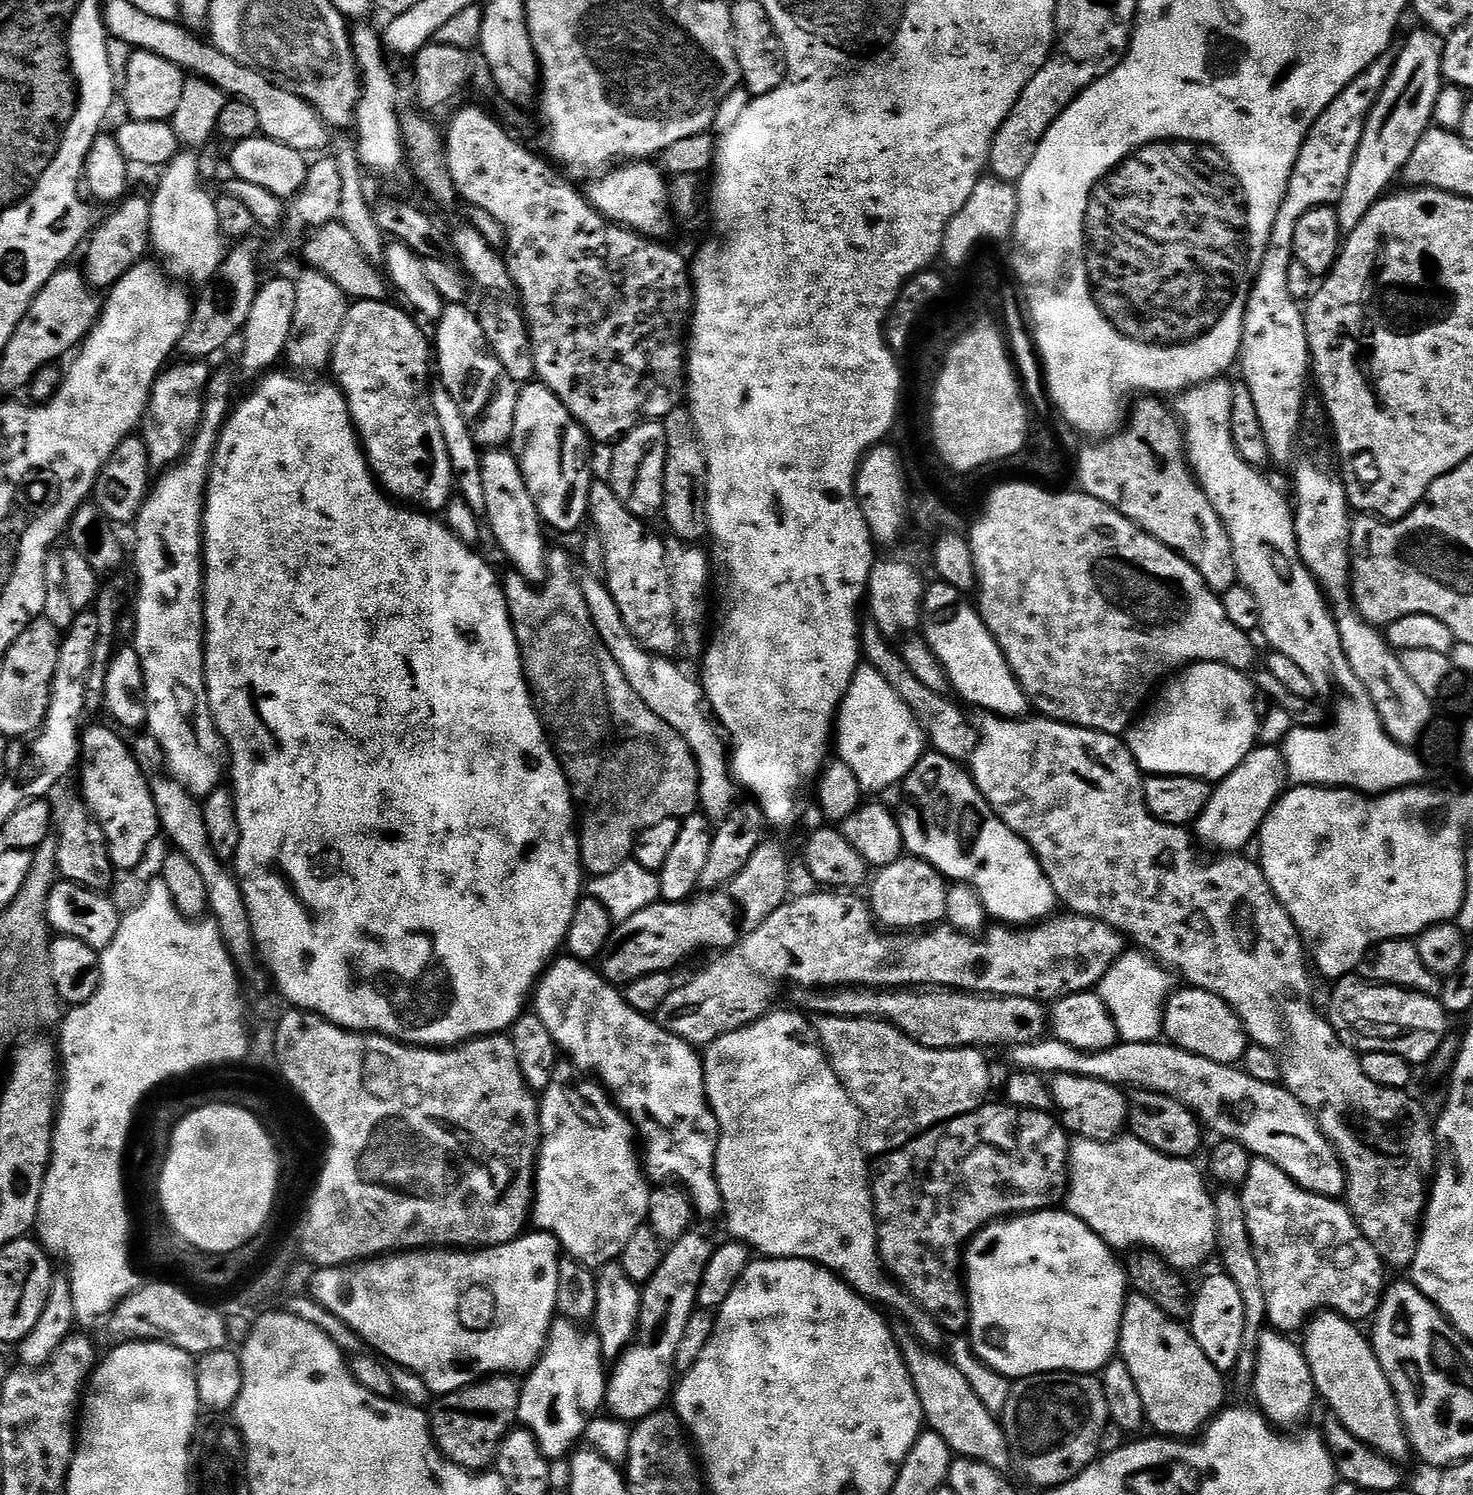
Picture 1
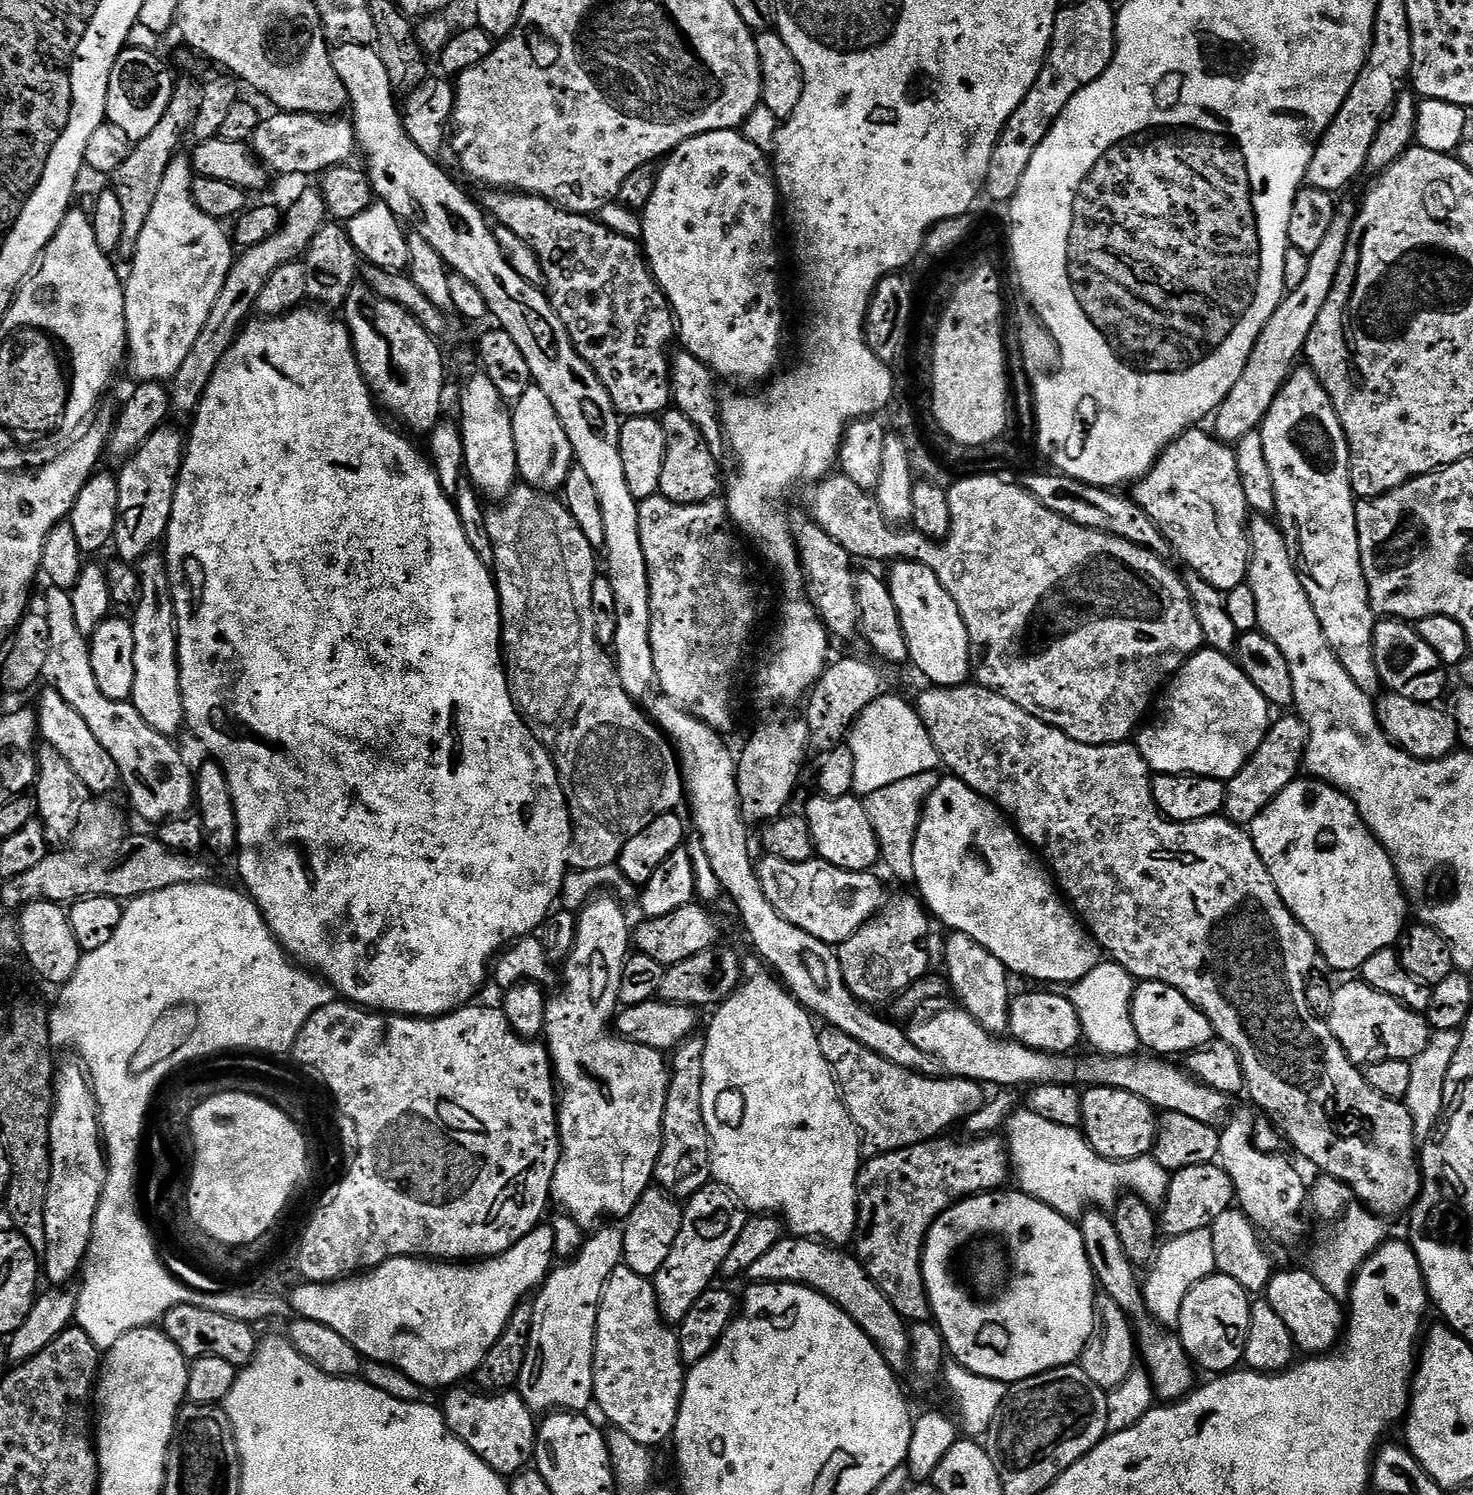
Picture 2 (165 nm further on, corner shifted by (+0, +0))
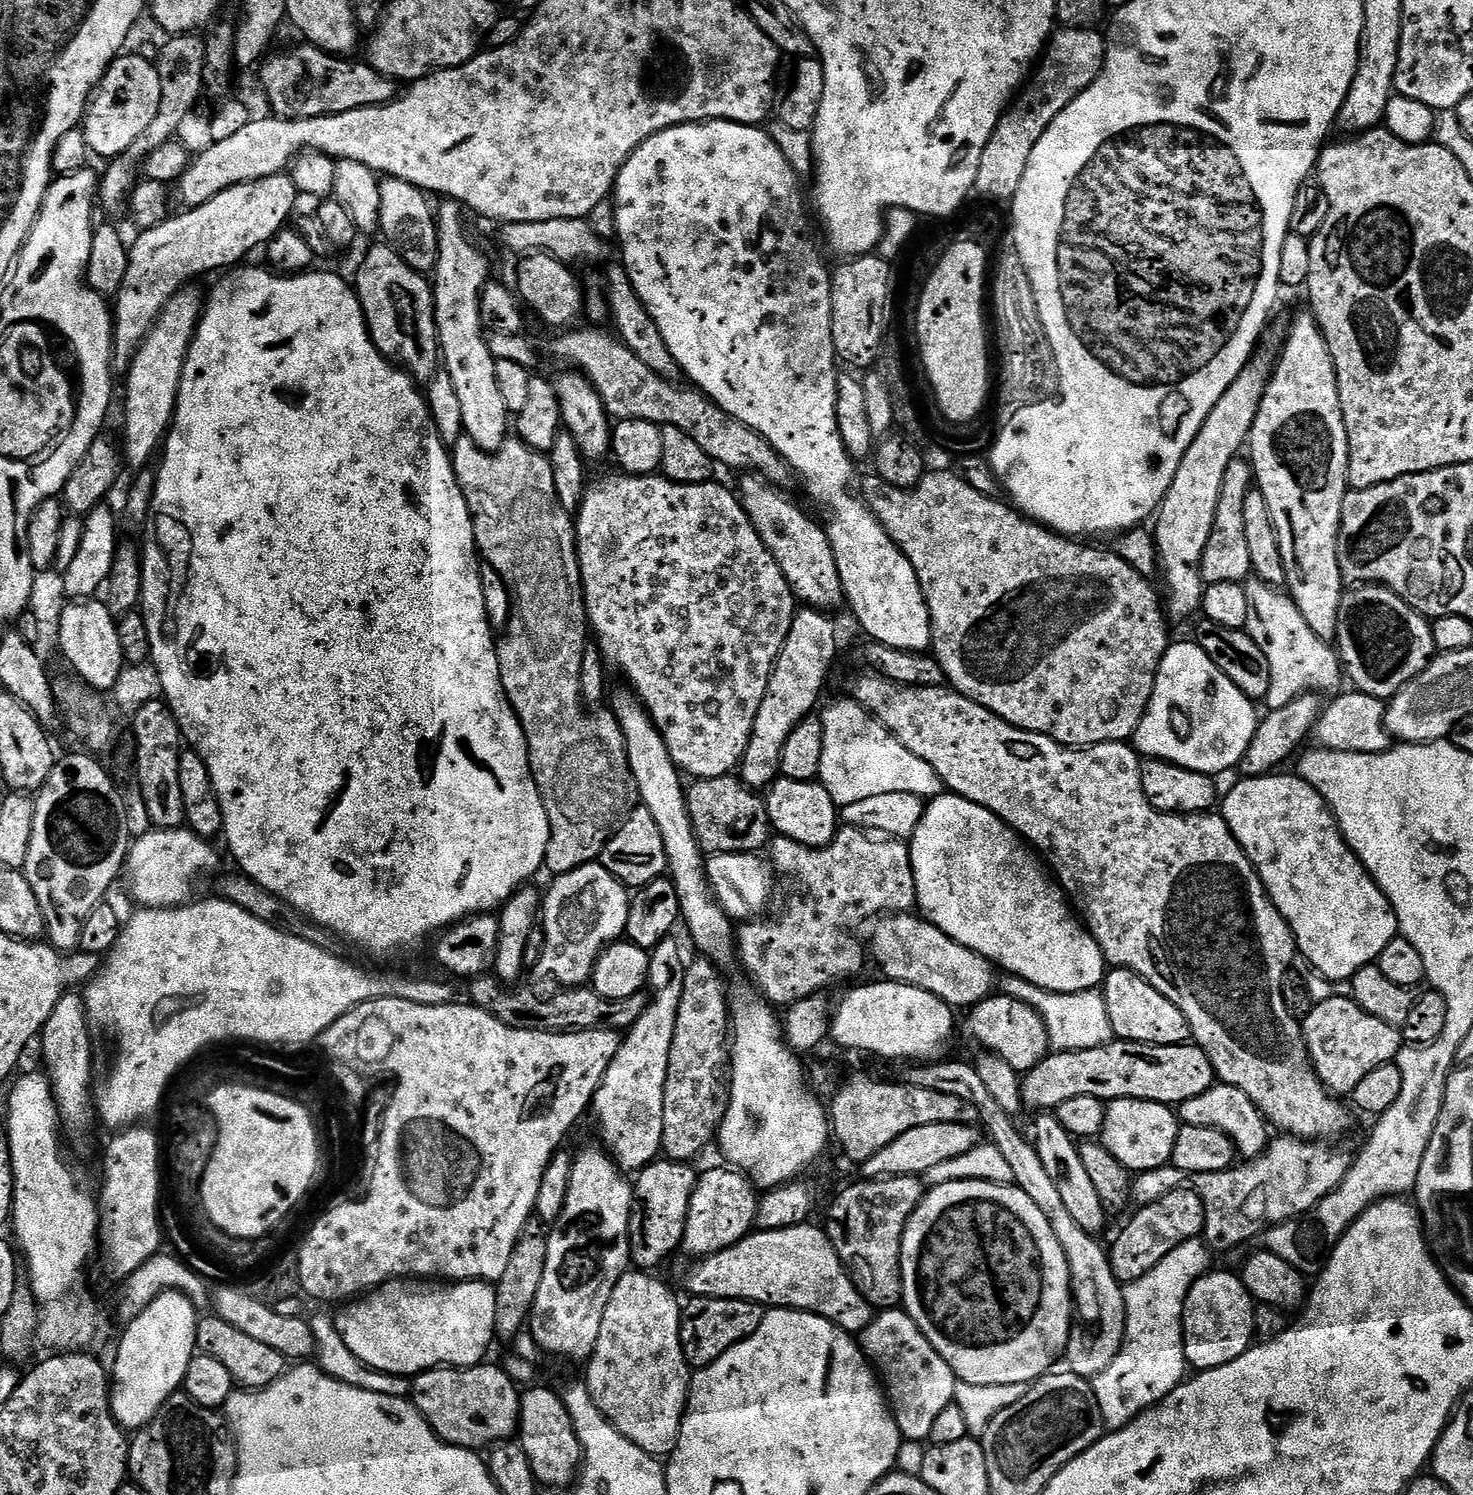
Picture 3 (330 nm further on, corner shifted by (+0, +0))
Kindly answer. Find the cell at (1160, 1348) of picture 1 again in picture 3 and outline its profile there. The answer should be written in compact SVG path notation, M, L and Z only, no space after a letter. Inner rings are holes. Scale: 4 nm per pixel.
M1056 1115L1037 1116L1040 1117L1037 1118L1032 1132L1030 1131L1030 1136L1035 1143L1038 1158L1042 1158L1042 1166L1046 1166L1046 1174L1050 1174L1050 1179L1054 1181L1054 1187L1058 1189L1062 1203L1065 1204L1066 1211L1073 1216L1074 1222L1078 1222L1082 1230L1100 1234L1110 1216L1102 1206L1102 1198L1098 1198L1098 1189L1094 1187L1090 1174L1086 1174L1086 1169L1082 1167L1077 1141L1069 1132L1062 1130L1062 1122L1058 1122Z

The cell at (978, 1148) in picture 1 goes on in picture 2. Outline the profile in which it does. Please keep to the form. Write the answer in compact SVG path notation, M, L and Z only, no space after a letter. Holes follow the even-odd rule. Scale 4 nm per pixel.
M989 1134L979 1138L968 1138L963 1144L960 1140L944 1140L948 1138L937 1138L935 1140L924 1140L921 1144L915 1144L909 1148L899 1148L893 1152L881 1152L873 1155L872 1161L865 1163L860 1170L860 1177L856 1179L856 1205L858 1206L858 1214L856 1215L856 1234L854 1237L854 1255L860 1264L866 1270L866 1274L878 1286L878 1290L882 1290L882 1294L886 1294L886 1298L890 1298L890 1306L894 1306L894 1310L898 1310L898 1314L906 1322L928 1322L932 1320L932 1307L928 1301L928 1291L926 1290L926 1282L922 1274L922 1258L924 1257L924 1243L928 1237L930 1226L934 1226L934 1222L940 1217L947 1208L951 1208L953 1204L957 1204L959 1200L967 1200L970 1196L979 1196L981 1192L995 1192L1003 1189L1007 1180L1010 1180L1010 1157L1008 1154L1007 1143L1003 1139L999 1140L999 1135Z

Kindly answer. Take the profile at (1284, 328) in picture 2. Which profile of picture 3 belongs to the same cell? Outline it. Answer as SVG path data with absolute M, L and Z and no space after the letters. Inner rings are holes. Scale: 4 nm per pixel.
M1257 347L1248 365L1241 370L1238 378L1234 378L1234 382L1230 382L1226 394L1218 398L1206 422L1202 422L1202 430L1198 430L1194 442L1190 442L1190 450L1186 450L1178 466L1178 474L1174 474L1174 482L1155 513L1156 555L1159 557L1159 571L1162 576L1164 572L1164 584L1168 587L1166 612L1171 619L1173 616L1176 620L1184 620L1201 611L1200 600L1204 596L1205 585L1200 579L1200 563L1212 536L1220 498L1224 495L1224 479L1240 447L1249 443L1258 406L1278 363L1277 353L1264 347Z

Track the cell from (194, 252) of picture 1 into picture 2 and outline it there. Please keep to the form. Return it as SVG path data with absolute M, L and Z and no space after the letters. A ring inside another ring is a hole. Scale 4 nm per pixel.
M183 154L173 156L170 166L166 166L162 186L158 186L150 218L146 218L142 234L134 237L134 247L130 253L132 269L128 276L126 272L124 280L124 313L128 331L126 364L132 367L133 374L137 376L135 379L140 382L168 382L182 369L182 362L193 350L234 261L234 244L229 233L224 233L225 225L195 204L192 197L193 179L191 159Z

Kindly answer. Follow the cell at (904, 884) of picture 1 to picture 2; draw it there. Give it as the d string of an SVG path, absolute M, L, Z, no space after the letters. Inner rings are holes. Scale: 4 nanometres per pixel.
M915 895L912 896L896 896L893 900L891 897L872 919L836 948L842 978L850 994L861 1004L887 1005L911 984L917 984L929 975L924 939L928 936L930 916L925 905Z

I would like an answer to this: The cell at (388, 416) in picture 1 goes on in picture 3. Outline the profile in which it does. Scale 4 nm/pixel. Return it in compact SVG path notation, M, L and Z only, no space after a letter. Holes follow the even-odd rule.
M379 243L365 254L360 273L354 279L368 333L383 356L403 368L413 380L427 382L442 364L433 285L427 275L406 266L404 259L387 243Z

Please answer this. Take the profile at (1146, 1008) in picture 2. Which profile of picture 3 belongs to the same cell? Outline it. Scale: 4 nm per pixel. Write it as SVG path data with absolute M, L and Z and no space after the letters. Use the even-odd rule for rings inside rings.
M1112 968L1105 975L1102 991L1106 1014L1110 1014L1110 1026L1115 1039L1158 1046L1187 1044L1192 1040L1190 1022L1186 1022L1186 1014L1182 1014L1182 1010L1178 1010L1178 1006L1174 1006L1170 998L1154 990L1154 986L1150 986L1136 972L1128 968Z

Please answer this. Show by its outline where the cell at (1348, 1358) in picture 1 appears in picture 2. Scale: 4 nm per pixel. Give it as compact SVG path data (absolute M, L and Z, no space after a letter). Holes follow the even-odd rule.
M1288 1268L1285 1272L1273 1271L1266 1287L1266 1299L1270 1306L1274 1306L1278 1318L1286 1322L1286 1330L1292 1332L1301 1353L1328 1354L1337 1347L1346 1328L1345 1309L1341 1301L1335 1300L1326 1286L1314 1278L1311 1270L1304 1269L1303 1272L1300 1268Z

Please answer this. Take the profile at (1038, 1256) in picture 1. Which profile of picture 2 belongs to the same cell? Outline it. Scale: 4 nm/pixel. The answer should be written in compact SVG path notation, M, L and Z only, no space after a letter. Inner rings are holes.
M1019 1190L1008 1191L981 1192L979 1196L959 1200L957 1204L947 1208L928 1231L928 1237L924 1243L922 1274L926 1282L928 1301L932 1307L932 1320L939 1328L941 1338L944 1339L947 1355L962 1366L966 1366L966 1370L974 1374L1003 1380L1005 1384L1011 1386L1017 1380L1025 1380L1055 1368L1065 1368L1068 1364L1076 1364L1079 1361L1086 1342L1090 1342L1094 1334L1094 1310L1096 1309L1098 1285L1090 1266L1090 1258L1086 1254L1086 1246L1082 1242L1079 1227L1069 1217L1058 1214L1041 1200L1035 1200L1033 1196L1028 1196Z

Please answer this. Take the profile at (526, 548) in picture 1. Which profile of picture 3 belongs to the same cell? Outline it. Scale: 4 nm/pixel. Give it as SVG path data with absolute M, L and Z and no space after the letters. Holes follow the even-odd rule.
M450 199L441 204L444 205L436 212L438 262L434 273L434 299L442 368L454 381L462 405L465 433L482 451L494 453L509 439L510 414L506 402L502 402L498 378L494 378L496 359L490 354L486 329L480 320L480 294L490 279L488 256L472 241L464 225L465 209Z

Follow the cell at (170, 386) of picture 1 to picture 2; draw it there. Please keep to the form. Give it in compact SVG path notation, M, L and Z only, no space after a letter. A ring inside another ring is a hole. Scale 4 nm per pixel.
M171 426L154 430L150 438L136 453L123 461L121 472L116 476L118 486L118 510L114 526L115 555L122 561L138 562L149 555L152 548L161 543L168 530L170 514L174 506L176 479L180 477L180 467L184 461L185 437Z

